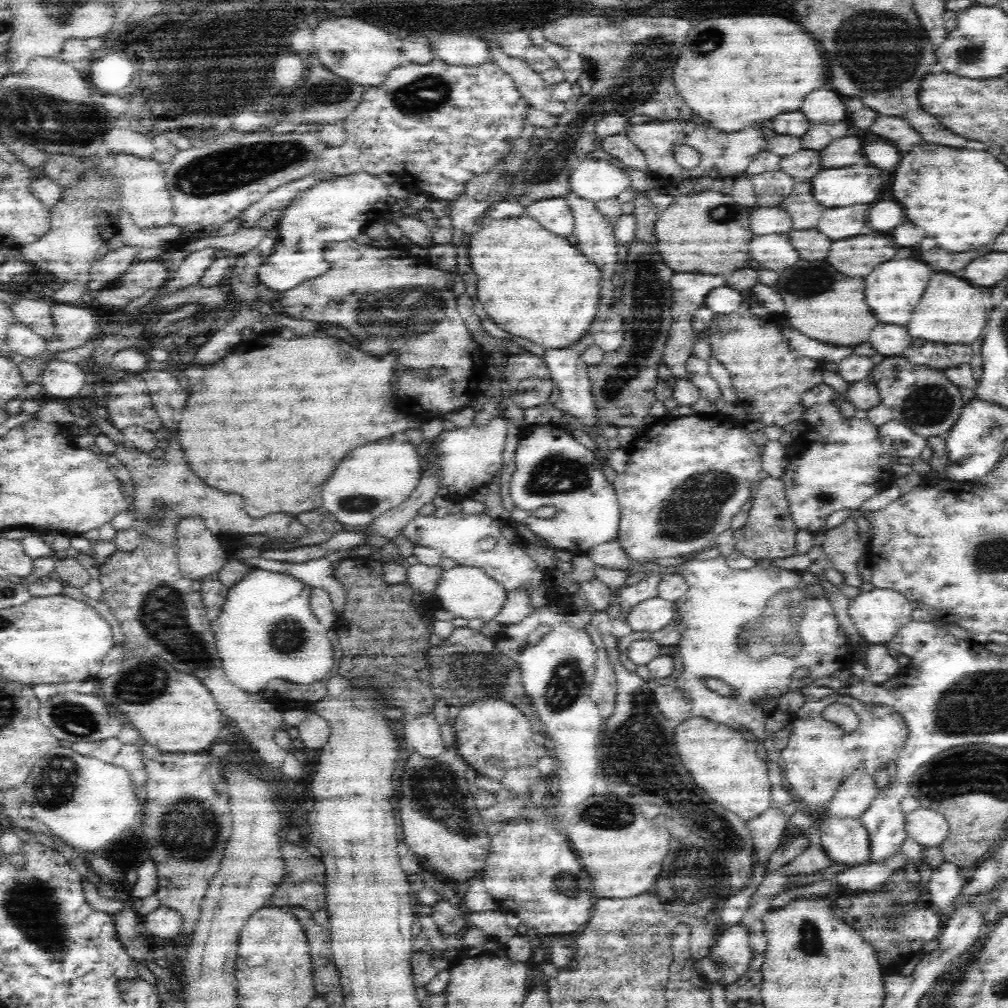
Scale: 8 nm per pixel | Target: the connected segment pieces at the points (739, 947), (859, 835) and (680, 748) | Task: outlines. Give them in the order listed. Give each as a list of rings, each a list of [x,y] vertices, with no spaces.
[[[735,924],[732,928],[720,930],[718,936],[719,940],[717,944],[714,944],[710,956],[720,966],[722,978],[719,984],[726,986],[738,980],[748,970],[748,963],[752,960],[754,953],[752,953],[752,947],[748,943],[748,931],[741,924]]]
[[[836,818],[822,820],[819,837],[829,860],[834,864],[869,864],[870,841],[860,818]]]
[[[690,718],[676,728],[674,742],[684,768],[690,772],[696,786],[706,790],[712,802],[737,814],[744,822],[770,808],[766,764],[758,758],[752,741],[746,742],[738,730],[707,718]]]

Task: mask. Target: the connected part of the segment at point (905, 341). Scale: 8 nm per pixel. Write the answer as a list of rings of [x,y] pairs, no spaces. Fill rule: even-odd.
[[[878,324],[872,332],[868,342],[876,352],[886,357],[898,357],[911,345],[913,338],[910,338],[908,330],[904,326],[884,326]]]

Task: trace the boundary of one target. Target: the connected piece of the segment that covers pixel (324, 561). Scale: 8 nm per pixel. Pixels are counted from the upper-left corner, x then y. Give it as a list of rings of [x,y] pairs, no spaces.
[[[362,544],[362,546],[354,548],[352,554],[332,552],[332,554],[328,554],[328,556],[318,558],[318,560],[312,560],[302,564],[266,560],[261,556],[256,558],[242,558],[240,561],[252,569],[290,573],[290,575],[294,575],[294,578],[297,578],[298,581],[310,585],[311,588],[326,589],[326,591],[330,593],[334,612],[339,615],[345,607],[345,592],[342,584],[334,578],[333,572],[335,565],[342,559],[348,558],[348,556],[351,558],[354,556],[370,556],[374,550],[374,547],[368,544]]]

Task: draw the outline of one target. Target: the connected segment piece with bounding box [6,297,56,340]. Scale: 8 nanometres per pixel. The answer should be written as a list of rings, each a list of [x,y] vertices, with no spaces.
[[[24,297],[12,304],[7,304],[10,311],[14,313],[16,322],[20,322],[30,327],[36,334],[42,335],[46,340],[56,338],[56,327],[52,319],[52,300],[48,299],[28,299]]]

